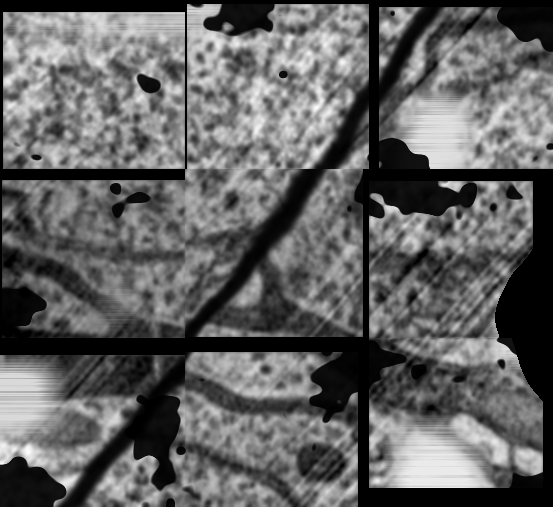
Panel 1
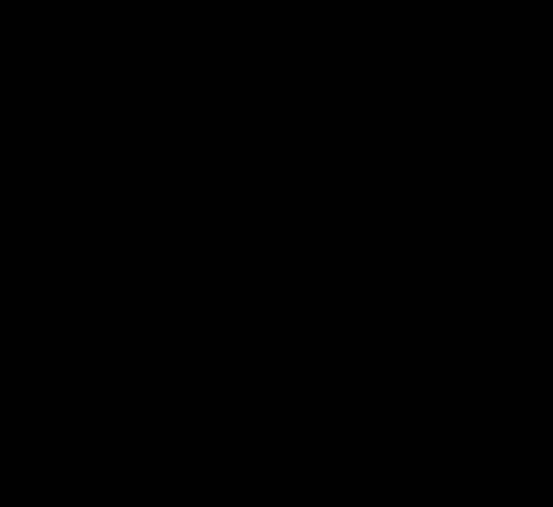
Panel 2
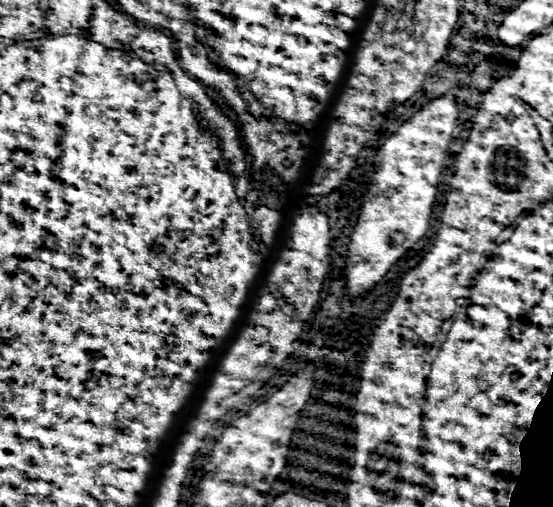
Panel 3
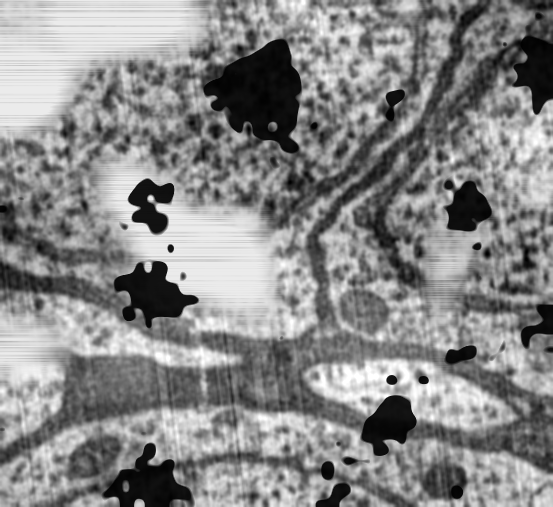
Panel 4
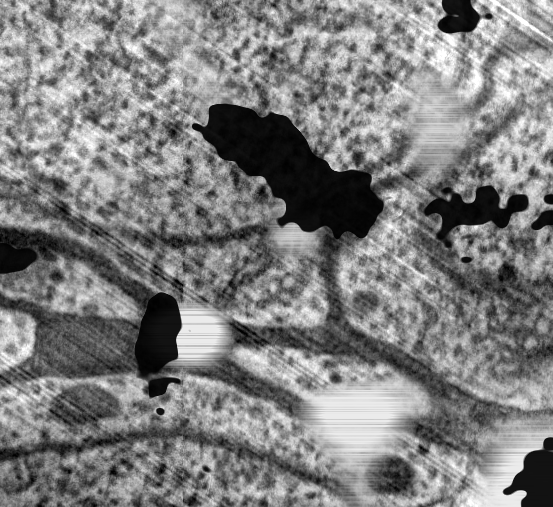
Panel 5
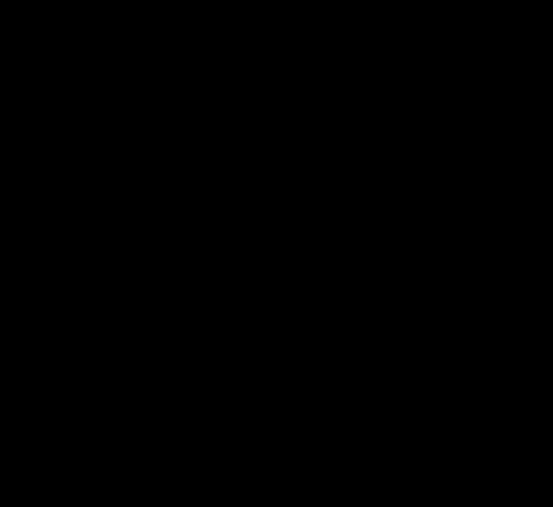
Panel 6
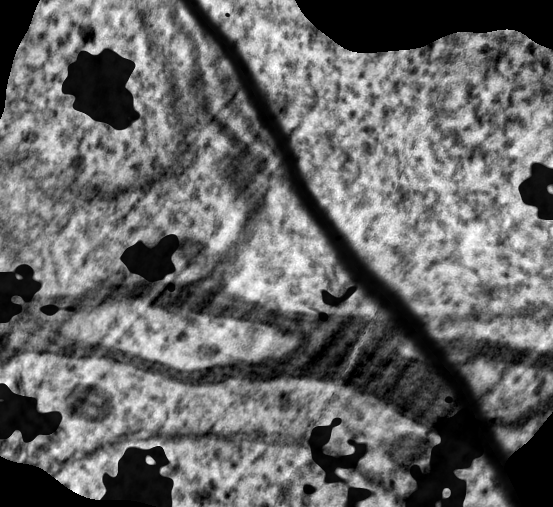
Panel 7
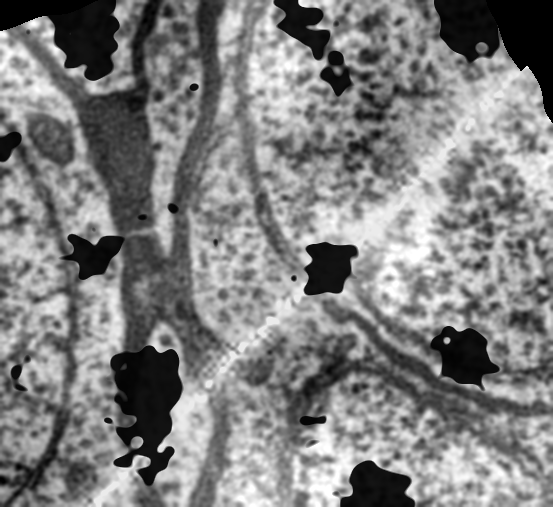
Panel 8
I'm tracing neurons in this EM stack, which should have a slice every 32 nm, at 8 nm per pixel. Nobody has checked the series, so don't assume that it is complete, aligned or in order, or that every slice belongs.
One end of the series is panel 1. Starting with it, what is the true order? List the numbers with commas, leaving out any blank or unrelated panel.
1, 5, 7, 3, 8, 4

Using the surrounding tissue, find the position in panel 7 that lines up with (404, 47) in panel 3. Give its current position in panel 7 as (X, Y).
(39, 260)

